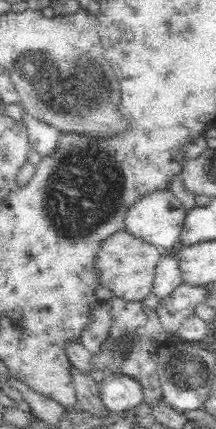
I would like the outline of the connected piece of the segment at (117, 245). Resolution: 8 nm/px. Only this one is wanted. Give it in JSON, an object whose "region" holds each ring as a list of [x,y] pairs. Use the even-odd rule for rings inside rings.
{"region":[[[127,228],[118,230],[103,242],[101,250],[97,252],[97,270],[100,272],[102,286],[126,300],[144,300],[154,292],[161,255],[162,249],[157,245],[133,235]]]}

